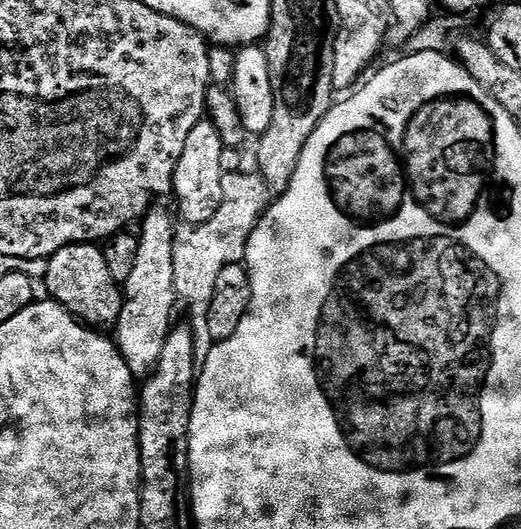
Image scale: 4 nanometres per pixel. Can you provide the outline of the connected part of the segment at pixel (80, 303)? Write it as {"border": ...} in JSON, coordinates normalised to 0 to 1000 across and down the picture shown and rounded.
{"border":[[[136,459],[111,478],[104,478],[90,490],[94,507],[81,529],[81,543],[94,550],[98,563],[121,577],[136,595],[146,597],[155,611],[179,622],[215,622],[221,620],[226,599],[234,592],[238,575],[238,554],[232,537],[219,531],[211,507],[203,501],[203,486],[198,473],[180,459]]]}

